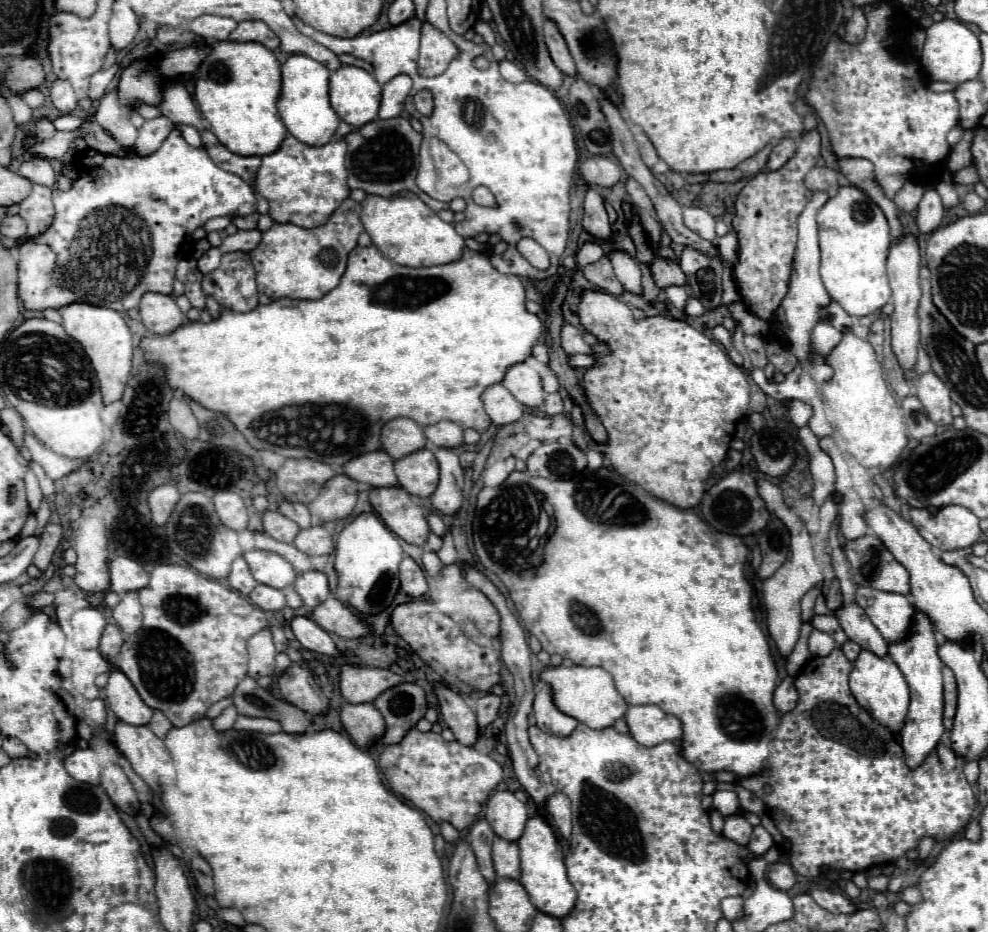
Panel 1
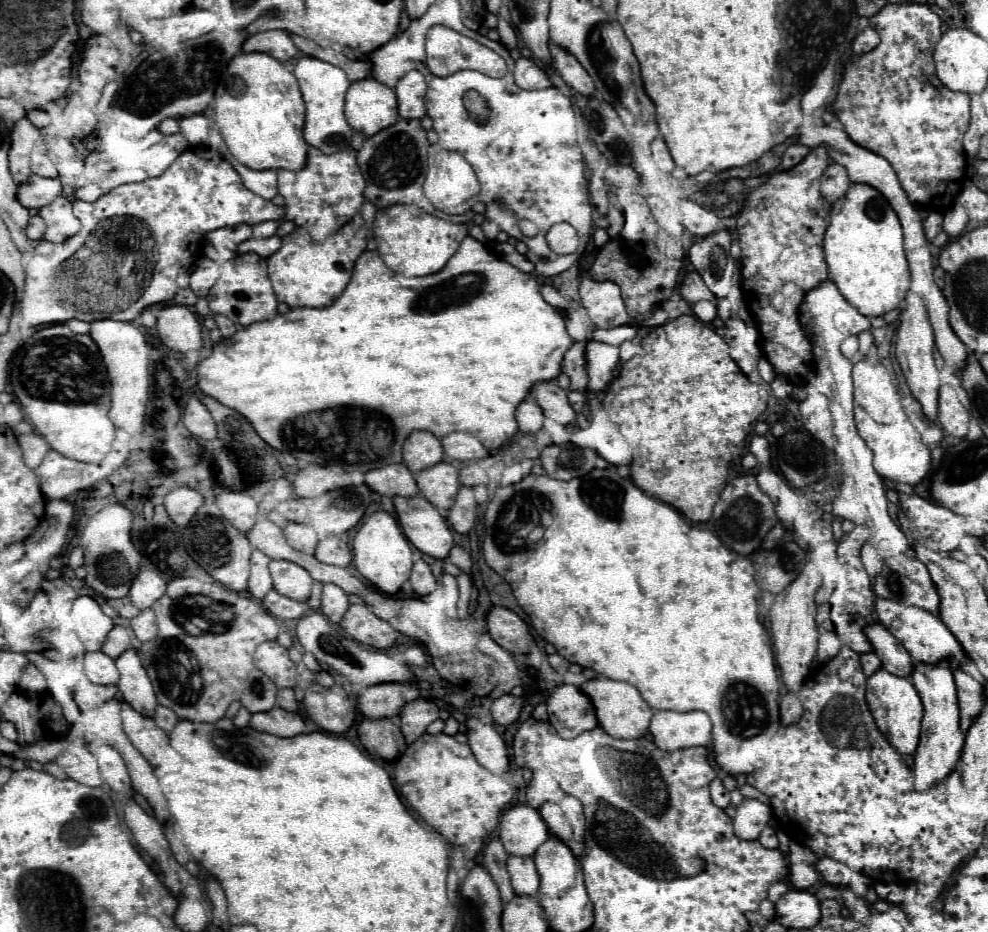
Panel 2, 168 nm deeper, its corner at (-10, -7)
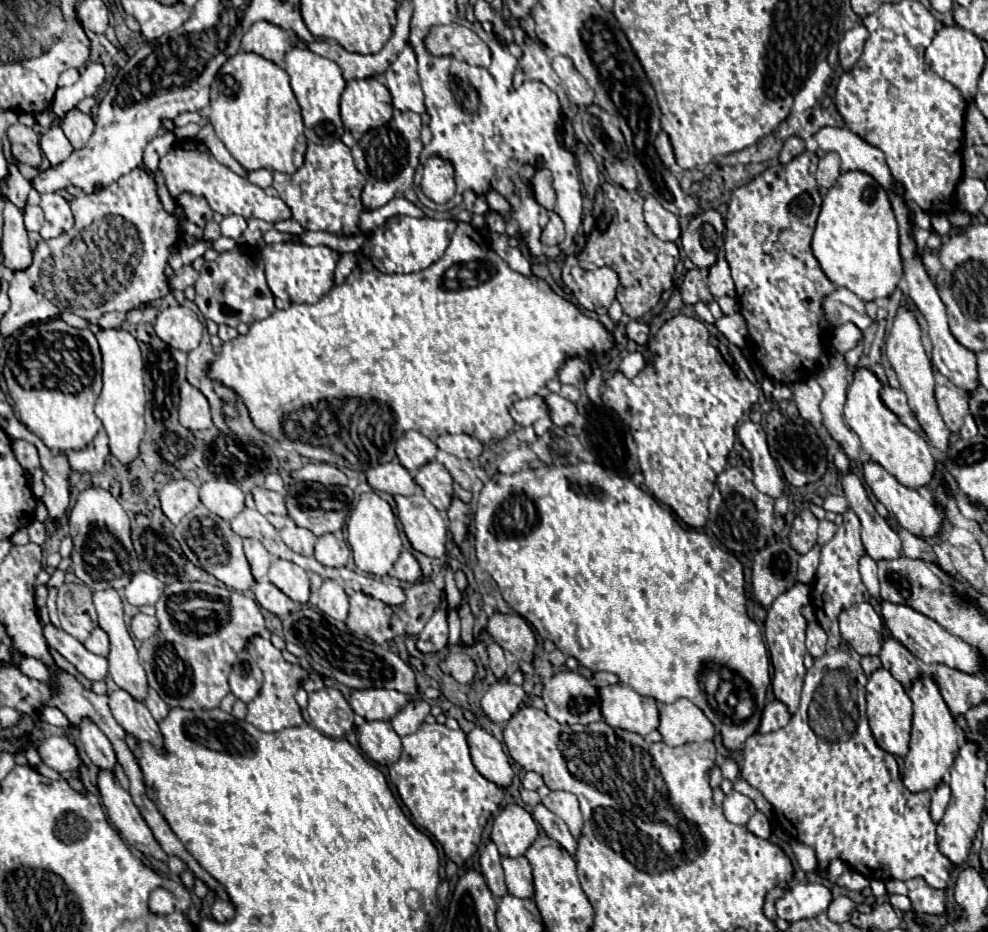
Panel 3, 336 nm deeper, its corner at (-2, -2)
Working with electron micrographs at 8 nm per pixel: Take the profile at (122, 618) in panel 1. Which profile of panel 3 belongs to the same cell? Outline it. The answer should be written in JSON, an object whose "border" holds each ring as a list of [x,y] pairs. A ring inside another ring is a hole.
{"border":[[[139,612],[131,620],[131,630],[133,630],[135,638],[141,640],[141,642],[147,640],[147,638],[151,638],[157,632],[157,628],[159,628],[159,622],[157,622],[155,616],[147,616],[147,614],[141,614]]]}

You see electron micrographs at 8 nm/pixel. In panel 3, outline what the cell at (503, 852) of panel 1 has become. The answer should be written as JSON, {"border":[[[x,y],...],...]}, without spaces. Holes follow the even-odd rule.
{"border":[[[525,856],[503,858],[503,870],[505,870],[505,882],[511,896],[533,898],[533,876]]]}

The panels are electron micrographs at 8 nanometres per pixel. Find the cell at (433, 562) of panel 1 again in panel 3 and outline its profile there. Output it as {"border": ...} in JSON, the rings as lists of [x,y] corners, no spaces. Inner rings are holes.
{"border":[[[447,618],[445,620],[429,620],[425,628],[419,632],[417,650],[423,654],[439,652],[447,646]]]}

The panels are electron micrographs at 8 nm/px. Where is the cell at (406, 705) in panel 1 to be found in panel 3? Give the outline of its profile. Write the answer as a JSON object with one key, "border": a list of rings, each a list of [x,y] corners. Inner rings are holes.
{"border":[[[411,700],[403,712],[399,712],[393,720],[391,726],[393,730],[403,738],[409,734],[415,734],[419,730],[419,726],[423,724],[425,716],[429,714],[429,704],[425,700]]]}

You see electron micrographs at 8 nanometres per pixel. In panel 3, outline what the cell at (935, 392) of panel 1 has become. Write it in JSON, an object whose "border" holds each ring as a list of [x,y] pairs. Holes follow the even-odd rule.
{"border":[[[937,386],[935,388],[935,398],[939,404],[939,412],[947,424],[947,428],[957,434],[963,426],[963,418],[969,412],[967,396],[963,396],[957,388],[949,386]]]}

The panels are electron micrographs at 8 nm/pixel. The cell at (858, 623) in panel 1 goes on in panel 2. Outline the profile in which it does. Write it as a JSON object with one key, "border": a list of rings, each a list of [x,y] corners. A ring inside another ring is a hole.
{"border":[[[871,623],[863,629],[863,633],[869,639],[873,653],[877,653],[877,657],[881,659],[881,665],[889,673],[901,675],[901,677],[911,673],[913,659],[903,649],[903,645],[891,635],[891,631],[887,631],[881,623]]]}

